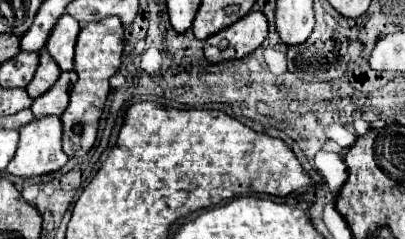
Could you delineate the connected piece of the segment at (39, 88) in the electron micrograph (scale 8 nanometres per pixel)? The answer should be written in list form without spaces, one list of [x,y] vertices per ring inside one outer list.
[[[42,49],[40,51],[40,65],[38,65],[38,69],[36,69],[36,75],[34,75],[34,79],[30,81],[30,85],[26,87],[26,91],[28,91],[28,95],[30,95],[30,99],[36,99],[36,97],[40,97],[42,93],[46,93],[54,83],[56,83],[56,79],[60,77],[60,67],[56,65],[56,61],[50,57],[50,53],[46,51],[46,49]]]

